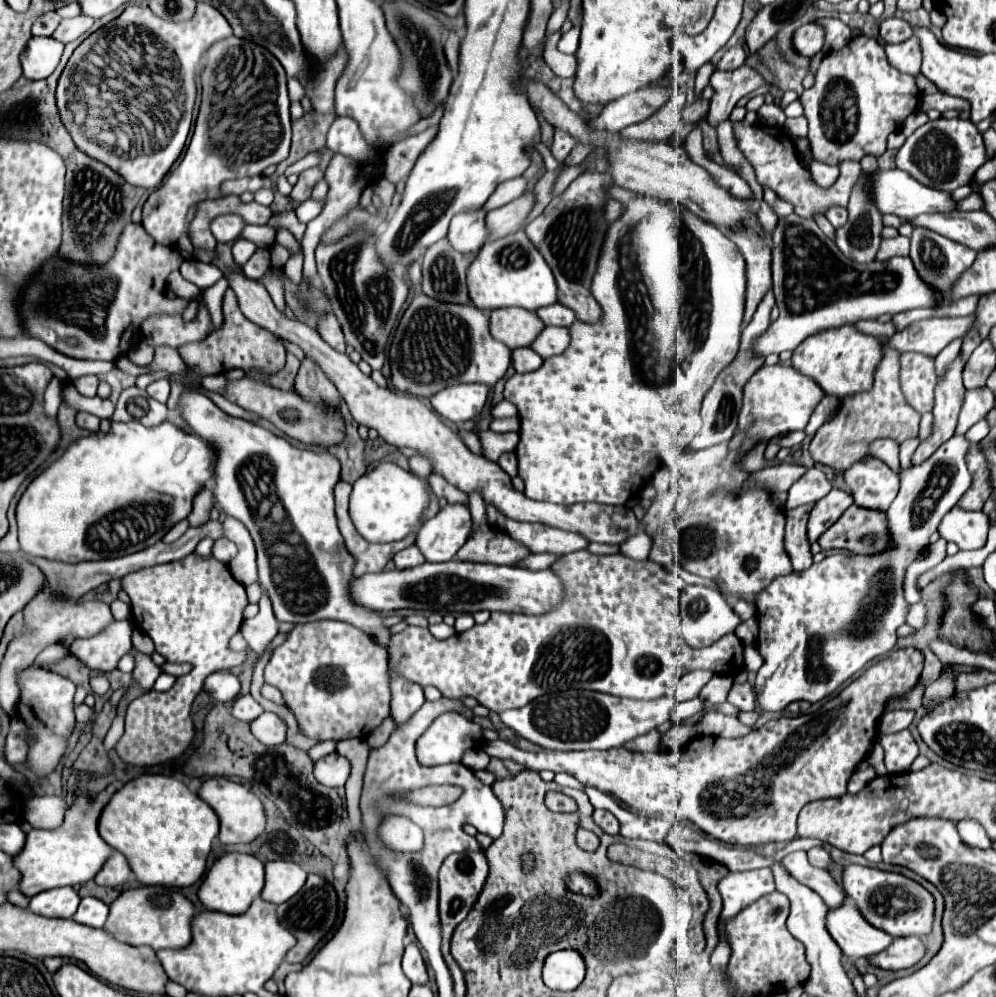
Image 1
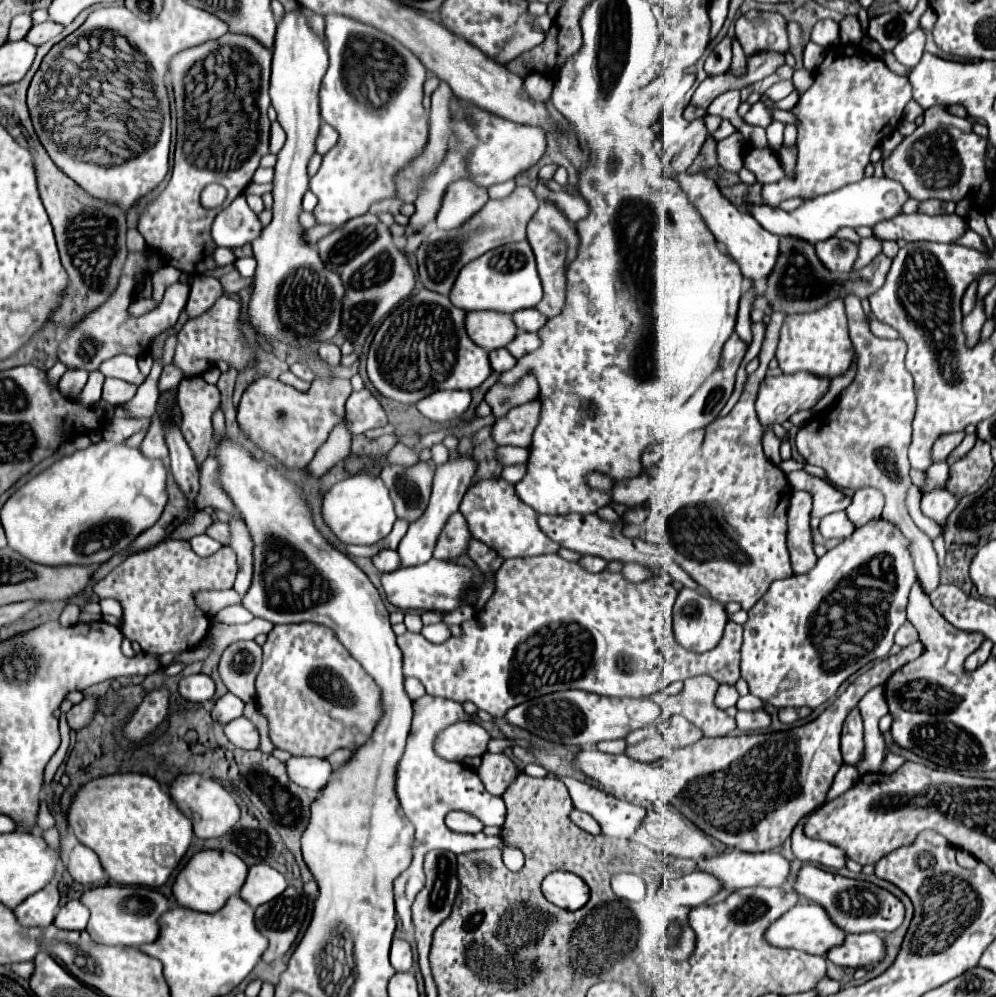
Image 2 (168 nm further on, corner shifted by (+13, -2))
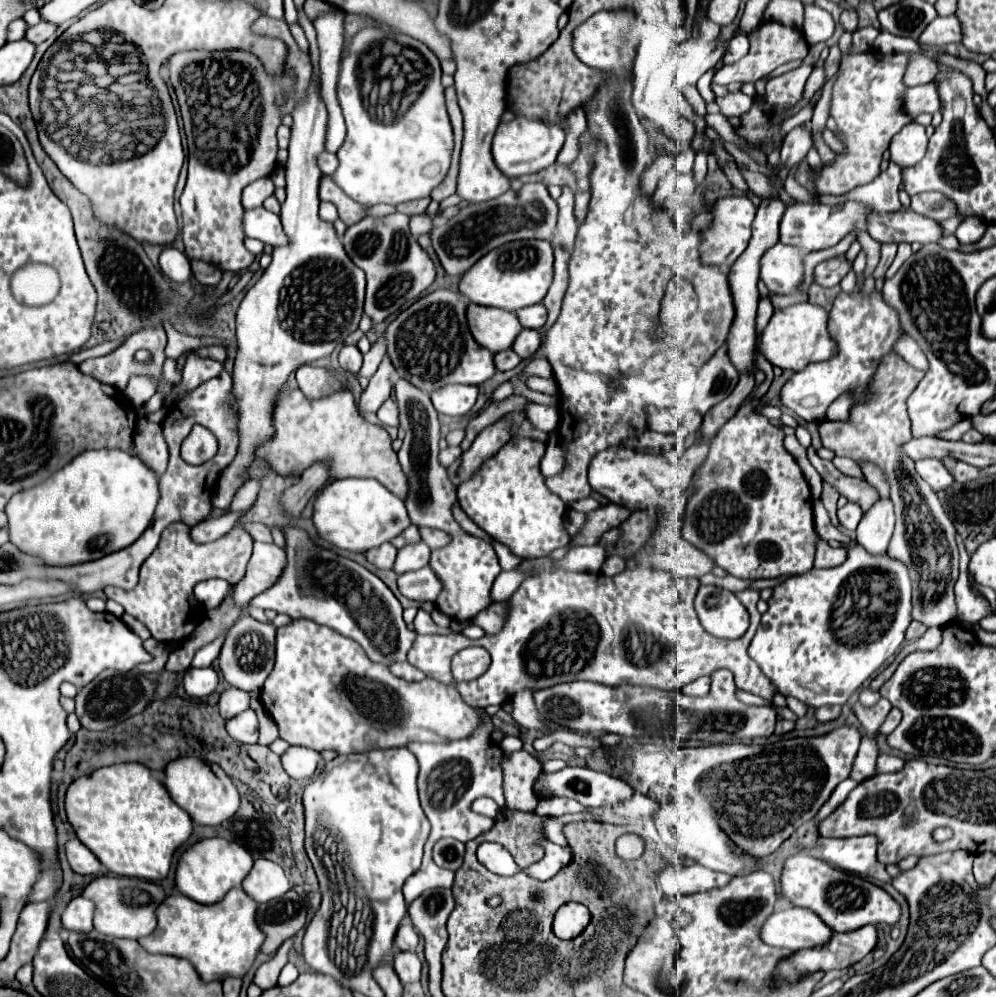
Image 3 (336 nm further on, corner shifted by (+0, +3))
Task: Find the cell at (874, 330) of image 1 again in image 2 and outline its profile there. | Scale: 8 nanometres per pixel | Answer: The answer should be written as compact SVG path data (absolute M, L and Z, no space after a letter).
M870 319L870 331L872 331L876 337L898 339L898 331L896 331L896 329L892 329L890 325L884 325L884 323L880 323L878 319Z

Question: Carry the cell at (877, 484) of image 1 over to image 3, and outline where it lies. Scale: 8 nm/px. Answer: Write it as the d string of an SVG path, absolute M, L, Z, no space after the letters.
M881 498L871 512L863 516L863 520L857 526L857 542L871 554L883 554L887 552L891 534L893 534L895 514L891 508L891 500Z

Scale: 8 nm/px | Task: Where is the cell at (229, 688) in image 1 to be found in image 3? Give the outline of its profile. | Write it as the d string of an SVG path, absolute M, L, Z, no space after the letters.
M189 668L183 674L183 688L191 698L207 698L215 692L219 676L213 668Z

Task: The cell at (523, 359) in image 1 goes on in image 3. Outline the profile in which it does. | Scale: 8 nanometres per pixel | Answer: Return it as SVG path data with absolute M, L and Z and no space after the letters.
M509 348L509 350L503 350L503 352L495 354L495 356L493 356L493 362L495 362L495 368L497 368L499 372L505 372L505 370L515 368L515 366L521 362L521 358Z

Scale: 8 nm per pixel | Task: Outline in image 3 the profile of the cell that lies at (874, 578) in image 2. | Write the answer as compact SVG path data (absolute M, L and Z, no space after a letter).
M863 546L849 550L847 560L829 570L811 568L811 572L791 576L779 586L769 600L769 610L749 644L749 656L759 664L763 674L779 688L783 696L793 696L809 708L843 706L853 692L869 680L901 646L911 622L911 580L907 566L891 560L889 554L873 556Z

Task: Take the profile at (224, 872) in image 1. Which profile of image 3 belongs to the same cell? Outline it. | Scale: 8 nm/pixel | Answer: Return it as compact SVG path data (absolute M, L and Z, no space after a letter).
M205 838L205 840L195 842L193 846L189 846L179 856L177 870L175 870L175 886L179 888L181 894L189 896L191 900L195 900L199 904L215 904L231 888L241 886L241 882L249 874L251 866L253 866L253 858L243 846L229 842L225 838Z

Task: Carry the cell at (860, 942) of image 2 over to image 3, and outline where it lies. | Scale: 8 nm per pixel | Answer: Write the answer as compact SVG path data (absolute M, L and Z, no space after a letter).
M863 926L853 932L835 934L823 948L803 948L791 954L791 960L779 964L779 972L787 980L803 976L803 972L829 972L833 968L849 968L865 954L869 954L877 944L875 926Z

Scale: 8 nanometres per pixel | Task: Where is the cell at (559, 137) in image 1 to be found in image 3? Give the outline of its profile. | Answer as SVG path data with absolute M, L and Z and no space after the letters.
M563 188L559 204L559 222L557 222L557 234L553 244L559 244L567 248L567 252L573 252L575 234L577 234L577 220L573 216L573 194L569 188Z

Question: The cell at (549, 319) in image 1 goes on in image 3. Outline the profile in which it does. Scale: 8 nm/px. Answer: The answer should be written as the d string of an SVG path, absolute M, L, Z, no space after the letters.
M543 304L527 306L523 310L517 310L515 314L517 314L523 328L533 328L533 330L539 330L547 320L547 310L545 310Z

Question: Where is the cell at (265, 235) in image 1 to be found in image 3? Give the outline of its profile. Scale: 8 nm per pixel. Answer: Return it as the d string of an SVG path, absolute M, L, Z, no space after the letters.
M311 82L307 90L307 98L295 108L293 112L293 126L291 126L291 144L289 144L289 160L285 166L287 174L287 200L281 206L281 222L289 236L289 244L283 248L273 250L273 262L263 272L263 276L249 288L245 294L239 312L237 312L237 354L233 366L233 390L231 390L231 408L237 416L237 436L239 446L235 460L227 464L227 468L219 474L217 490L211 496L211 504L217 510L229 510L233 496L245 482L245 474L251 470L255 462L255 448L263 446L271 440L271 432L275 426L271 424L271 412L275 408L275 400L279 400L281 388L287 382L289 374L295 372L299 366L315 362L319 358L329 356L335 348L341 348L345 338L357 330L361 314L363 314L363 300L365 300L365 274L357 268L347 252L343 250L341 240L335 234L333 224L323 222L317 214L319 206L319 180L321 170L317 166L317 154L323 152L325 144L325 130L327 130L327 108L317 92L317 84Z

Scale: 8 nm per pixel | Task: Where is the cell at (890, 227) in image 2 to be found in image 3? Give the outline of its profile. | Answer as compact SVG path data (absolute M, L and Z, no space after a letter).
M911 208L889 214L869 214L865 220L865 230L879 244L929 244L941 238L941 226L927 216L915 214Z

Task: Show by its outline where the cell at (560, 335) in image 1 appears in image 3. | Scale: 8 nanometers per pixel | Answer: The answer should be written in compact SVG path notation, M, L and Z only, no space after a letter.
M521 330L513 342L513 350L521 358L531 358L539 346L541 346L541 336L537 330Z

